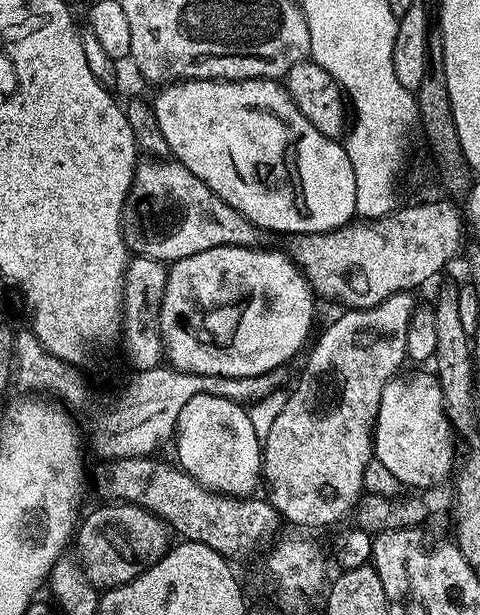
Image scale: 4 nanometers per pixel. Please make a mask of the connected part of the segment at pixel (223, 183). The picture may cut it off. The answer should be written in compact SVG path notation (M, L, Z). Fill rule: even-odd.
M181 80L161 87L160 92L154 99L158 126L162 126L162 135L168 143L169 153L190 174L194 174L222 202L226 202L238 214L245 216L251 224L268 232L284 232L283 234L295 234L297 232L333 232L335 228L341 228L343 224L349 223L356 216L356 191L354 190L354 166L350 166L350 158L346 154L343 143L339 139L327 136L319 132L313 126L306 114L298 110L298 106L292 101L292 96L283 83L274 80Z

